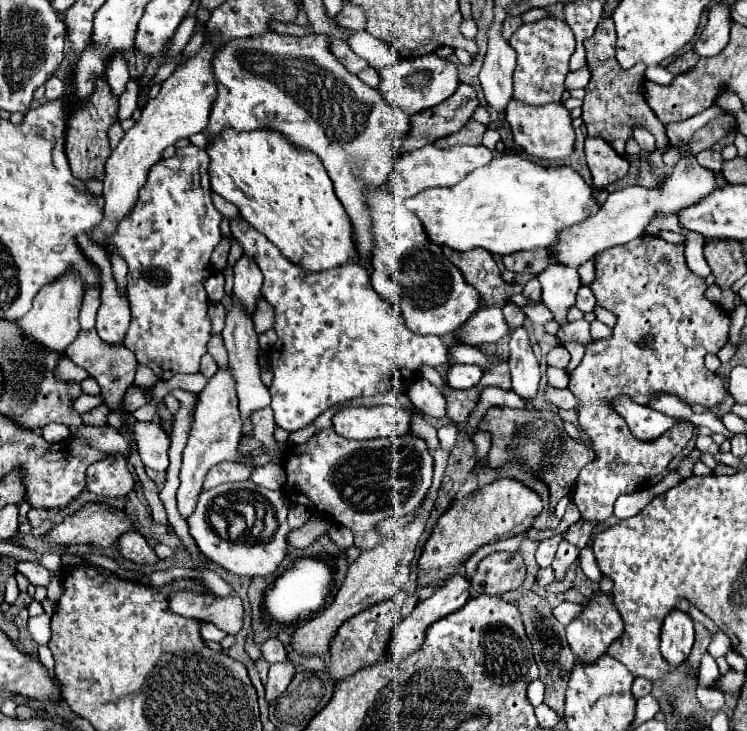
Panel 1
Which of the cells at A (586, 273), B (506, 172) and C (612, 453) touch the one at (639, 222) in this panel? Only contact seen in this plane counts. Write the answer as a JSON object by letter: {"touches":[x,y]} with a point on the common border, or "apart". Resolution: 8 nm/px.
{"A":{"touches":[585,262]},"B":{"touches":[575,224]},"C":{"touches":[620,244]}}

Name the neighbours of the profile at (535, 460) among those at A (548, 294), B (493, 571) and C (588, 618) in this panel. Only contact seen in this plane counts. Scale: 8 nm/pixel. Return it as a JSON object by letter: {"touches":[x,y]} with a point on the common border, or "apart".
{"A":"apart","B":"apart","C":"apart"}

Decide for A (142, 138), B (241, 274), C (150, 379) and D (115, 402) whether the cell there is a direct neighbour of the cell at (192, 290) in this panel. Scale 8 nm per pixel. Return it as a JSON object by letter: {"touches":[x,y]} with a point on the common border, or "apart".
{"A":{"touches":[135,201]},"B":"apart","C":{"touches":[149,368]},"D":{"touches":[130,350]}}

